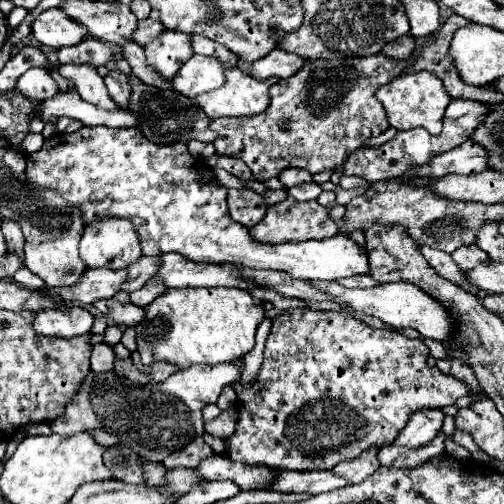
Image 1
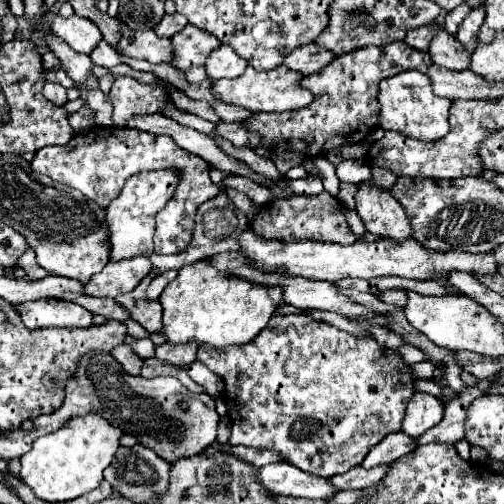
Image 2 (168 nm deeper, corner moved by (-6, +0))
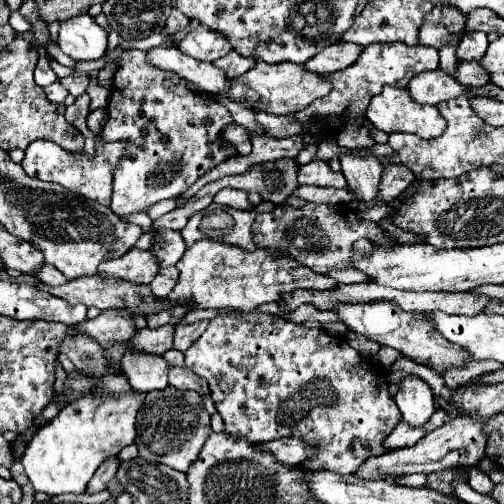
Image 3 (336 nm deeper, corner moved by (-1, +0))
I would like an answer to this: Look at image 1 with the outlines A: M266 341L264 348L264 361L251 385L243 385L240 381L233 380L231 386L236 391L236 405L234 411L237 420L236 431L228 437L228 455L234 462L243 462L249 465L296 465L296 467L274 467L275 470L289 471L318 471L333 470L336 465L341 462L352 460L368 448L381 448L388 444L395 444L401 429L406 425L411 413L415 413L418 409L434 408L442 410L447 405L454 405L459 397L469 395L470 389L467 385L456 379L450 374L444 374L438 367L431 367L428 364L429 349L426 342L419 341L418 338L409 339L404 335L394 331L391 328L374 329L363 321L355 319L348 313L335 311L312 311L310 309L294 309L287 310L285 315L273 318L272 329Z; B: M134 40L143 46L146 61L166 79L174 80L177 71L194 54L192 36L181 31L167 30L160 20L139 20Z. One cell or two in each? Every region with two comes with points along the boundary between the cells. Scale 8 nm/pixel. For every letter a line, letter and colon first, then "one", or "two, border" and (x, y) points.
A: one
B: two, border (166, 30), (154, 38), (143, 46)

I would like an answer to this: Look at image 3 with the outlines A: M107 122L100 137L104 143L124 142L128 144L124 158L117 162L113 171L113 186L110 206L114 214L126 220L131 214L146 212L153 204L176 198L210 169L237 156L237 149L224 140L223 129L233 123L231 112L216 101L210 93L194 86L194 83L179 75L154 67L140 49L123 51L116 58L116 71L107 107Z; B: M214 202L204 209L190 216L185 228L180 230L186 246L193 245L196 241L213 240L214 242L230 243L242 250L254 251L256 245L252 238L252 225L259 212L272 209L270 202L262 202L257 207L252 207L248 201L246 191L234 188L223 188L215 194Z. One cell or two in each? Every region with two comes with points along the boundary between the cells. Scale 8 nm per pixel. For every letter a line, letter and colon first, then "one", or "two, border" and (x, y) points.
A: one
B: two, border (215, 201), (226, 206), (241, 209), (252, 207)

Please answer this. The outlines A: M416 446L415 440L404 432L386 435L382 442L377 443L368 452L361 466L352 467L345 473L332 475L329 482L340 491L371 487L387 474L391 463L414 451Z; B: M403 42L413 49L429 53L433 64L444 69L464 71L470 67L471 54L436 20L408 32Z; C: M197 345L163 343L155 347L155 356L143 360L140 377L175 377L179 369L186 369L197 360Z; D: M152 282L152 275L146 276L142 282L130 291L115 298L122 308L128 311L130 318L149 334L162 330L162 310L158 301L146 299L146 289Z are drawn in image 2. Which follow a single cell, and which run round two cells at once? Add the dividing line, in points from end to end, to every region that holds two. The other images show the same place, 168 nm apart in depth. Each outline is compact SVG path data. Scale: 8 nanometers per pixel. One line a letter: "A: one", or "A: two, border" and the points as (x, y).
A: two, border (360, 466), (365, 468), (380, 464), (388, 466)
B: two, border (428, 25), (432, 27), (433, 32), (427, 52)
C: two, border (155, 355), (160, 360), (175, 364), (179, 368)
D: one

